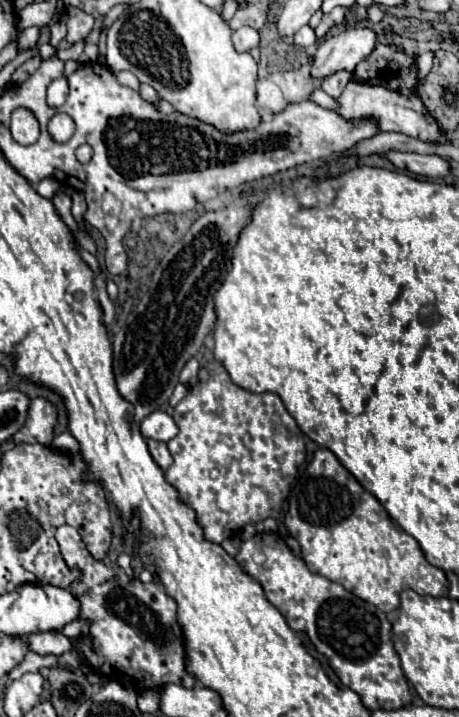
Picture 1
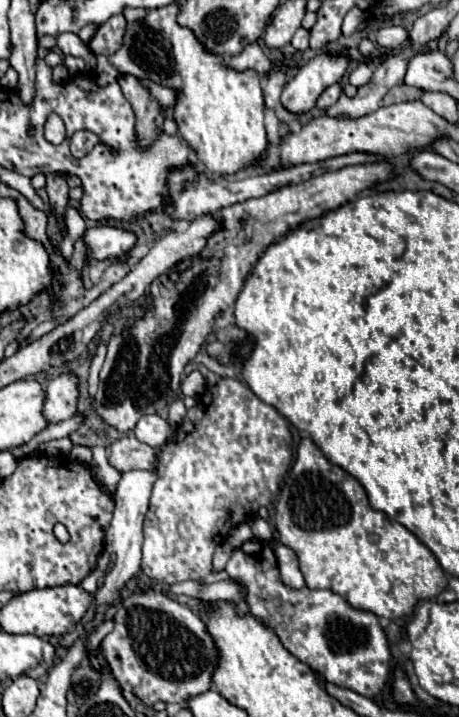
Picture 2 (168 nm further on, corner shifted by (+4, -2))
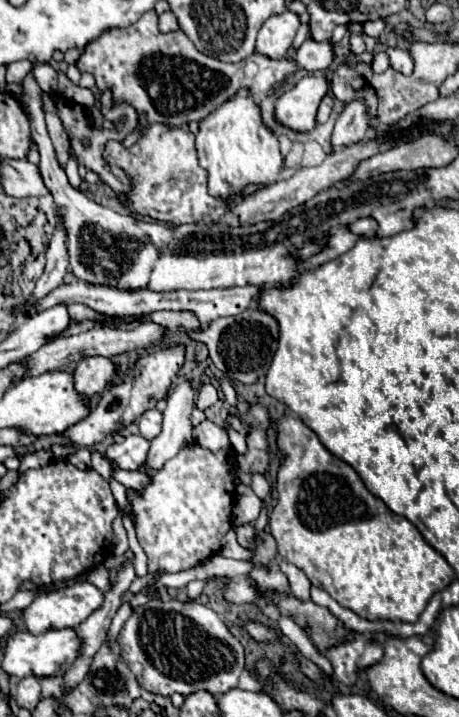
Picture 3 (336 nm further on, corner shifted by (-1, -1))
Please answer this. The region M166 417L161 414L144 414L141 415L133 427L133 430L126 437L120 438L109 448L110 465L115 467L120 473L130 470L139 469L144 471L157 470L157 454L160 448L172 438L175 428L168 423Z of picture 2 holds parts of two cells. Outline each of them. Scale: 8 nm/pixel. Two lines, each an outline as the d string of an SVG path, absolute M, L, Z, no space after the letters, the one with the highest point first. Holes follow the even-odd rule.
M144 414L141 415L141 419L137 421L132 432L138 441L142 441L142 443L159 451L175 432L175 428L168 422L164 415Z
M132 431L111 445L109 450L109 463L120 473L134 469L157 470L157 449L138 441Z

